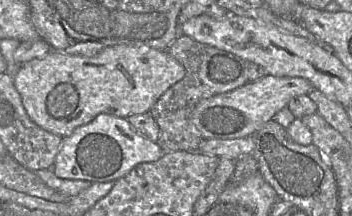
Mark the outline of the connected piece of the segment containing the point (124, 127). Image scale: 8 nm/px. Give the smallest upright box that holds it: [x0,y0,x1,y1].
[51,114,164,182]

